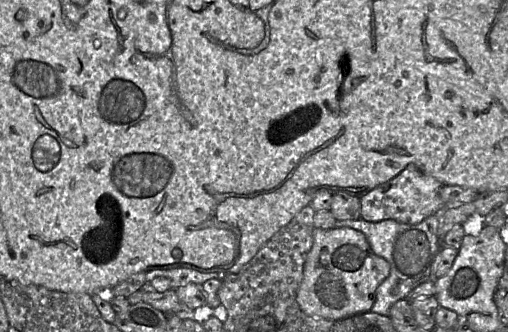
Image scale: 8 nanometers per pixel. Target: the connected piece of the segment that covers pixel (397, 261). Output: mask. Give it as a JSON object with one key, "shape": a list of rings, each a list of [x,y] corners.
{"shape":[[[434,214],[417,224],[401,223],[392,219],[369,222],[357,220],[336,220],[336,227],[350,227],[363,232],[375,254],[390,264],[389,276],[379,285],[372,312],[389,316],[391,307],[399,300],[406,299],[412,290],[424,282],[436,279],[433,273],[434,261],[442,248],[438,236],[439,216]]]}

